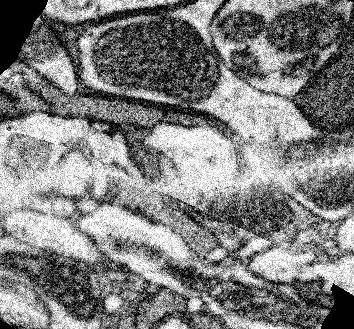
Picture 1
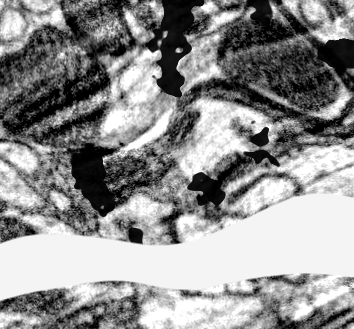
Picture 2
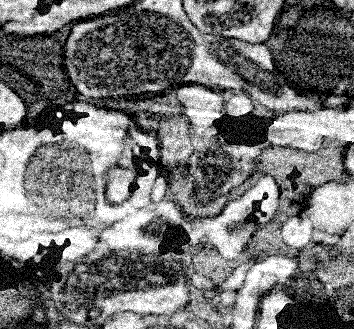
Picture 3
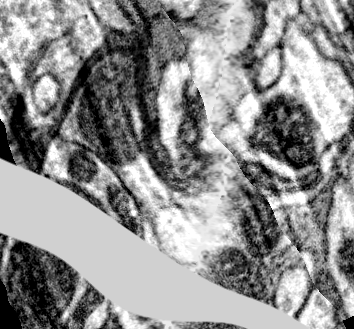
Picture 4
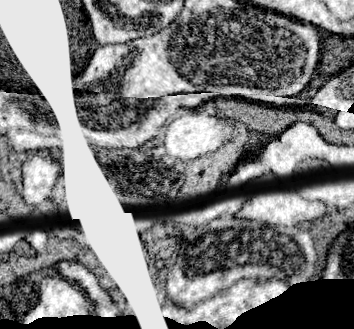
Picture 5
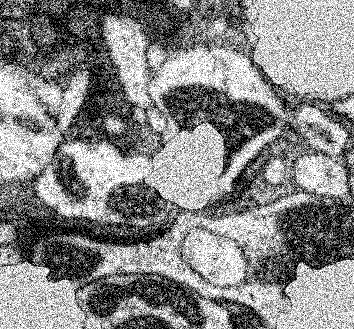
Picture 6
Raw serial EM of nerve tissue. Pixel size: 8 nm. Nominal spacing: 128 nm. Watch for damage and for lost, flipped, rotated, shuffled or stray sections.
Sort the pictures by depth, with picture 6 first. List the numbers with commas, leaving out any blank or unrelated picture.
6, 4, 2, 1, 5, 3

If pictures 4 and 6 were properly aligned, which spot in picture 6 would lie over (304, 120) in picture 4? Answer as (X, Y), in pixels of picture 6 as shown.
(213, 99)

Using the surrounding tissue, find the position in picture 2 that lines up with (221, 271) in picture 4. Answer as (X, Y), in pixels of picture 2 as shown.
(71, 115)

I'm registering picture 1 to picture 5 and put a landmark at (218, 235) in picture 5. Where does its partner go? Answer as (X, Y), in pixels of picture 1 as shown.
(68, 264)

